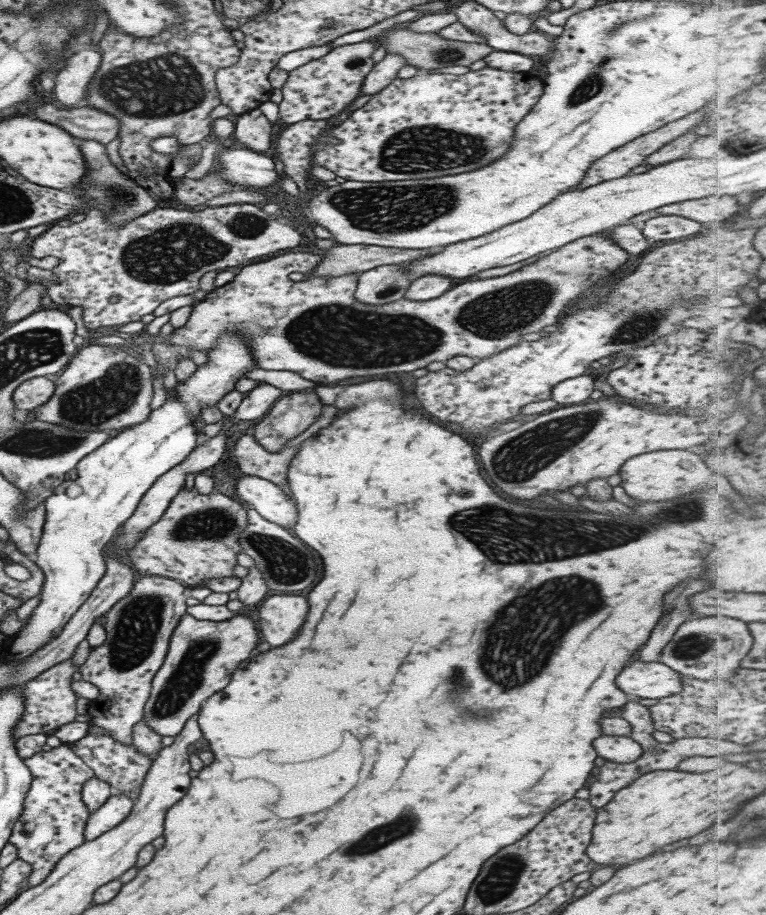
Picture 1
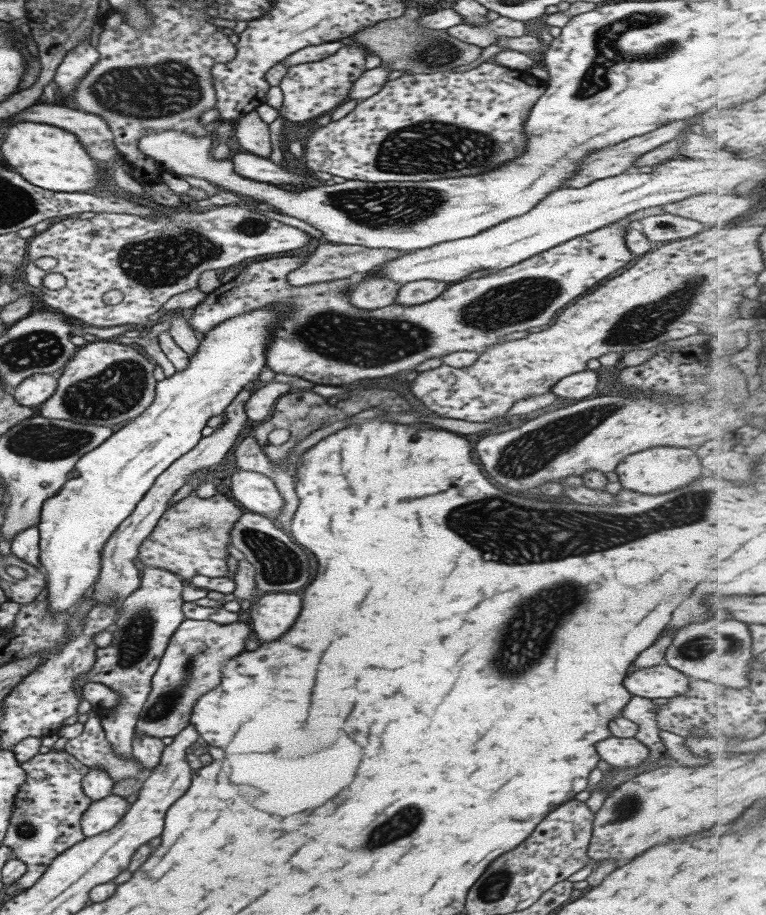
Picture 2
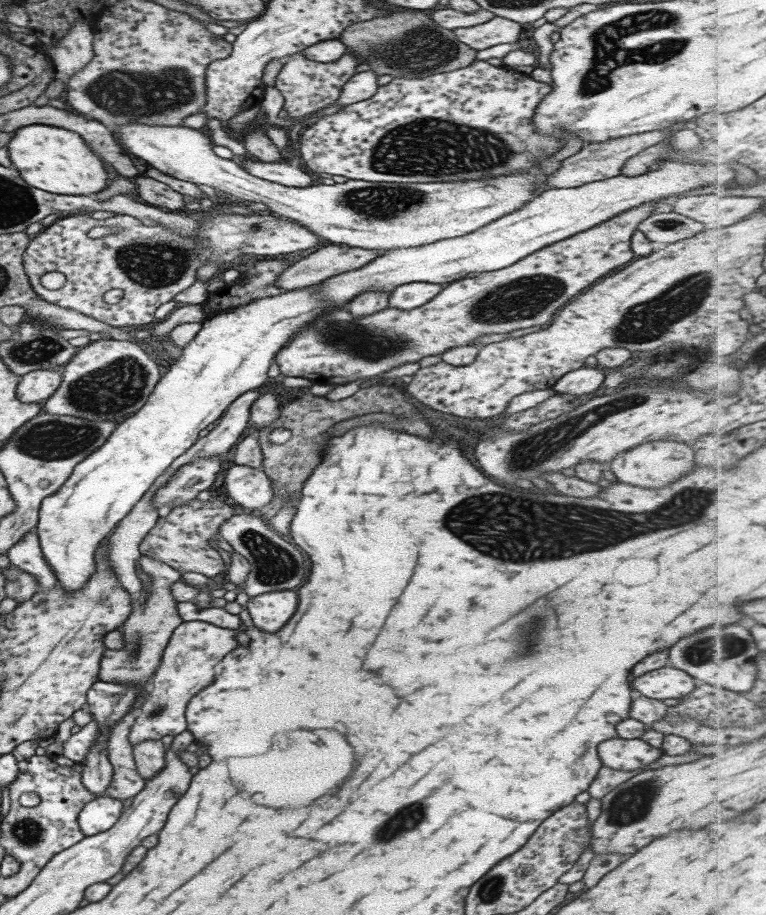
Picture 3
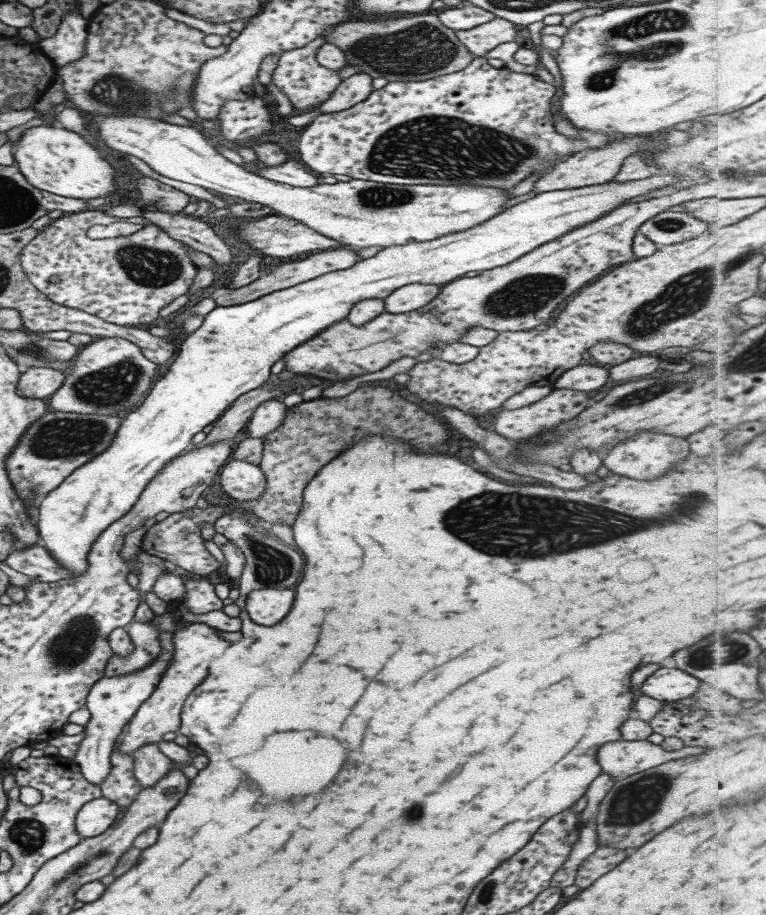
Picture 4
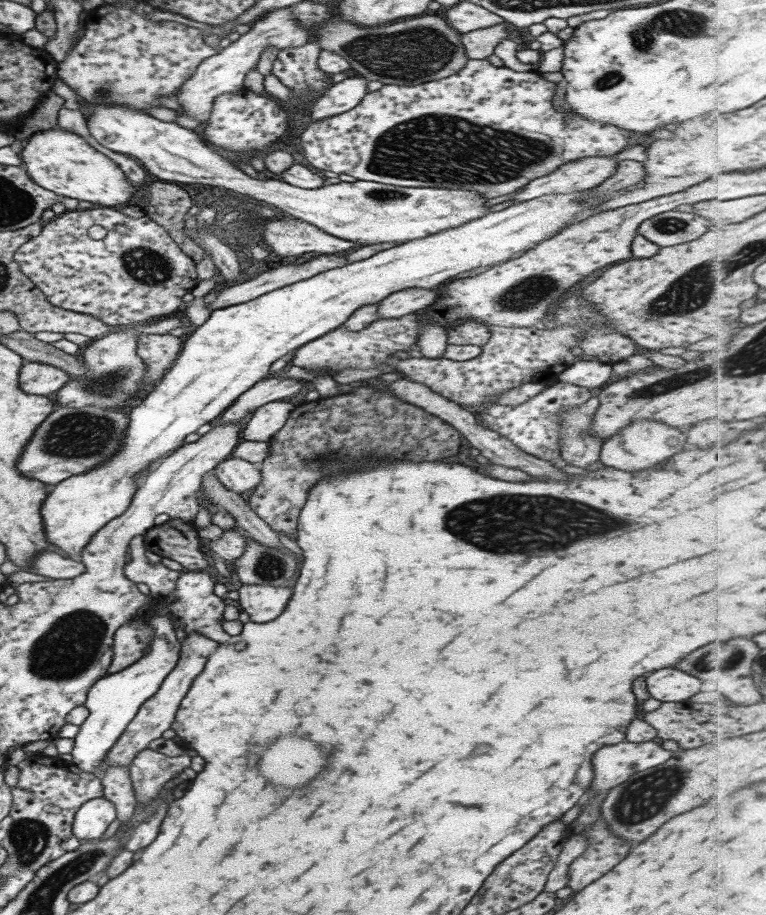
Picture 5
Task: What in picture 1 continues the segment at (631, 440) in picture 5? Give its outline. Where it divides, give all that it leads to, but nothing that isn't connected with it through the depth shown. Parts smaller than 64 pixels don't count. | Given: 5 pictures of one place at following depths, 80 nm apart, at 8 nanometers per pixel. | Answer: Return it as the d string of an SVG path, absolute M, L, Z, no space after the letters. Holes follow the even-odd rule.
M657 450L643 452L628 458L619 468L620 486L625 494L634 500L659 502L673 500L685 488L701 486L711 478L711 470L705 466L700 454L692 450Z

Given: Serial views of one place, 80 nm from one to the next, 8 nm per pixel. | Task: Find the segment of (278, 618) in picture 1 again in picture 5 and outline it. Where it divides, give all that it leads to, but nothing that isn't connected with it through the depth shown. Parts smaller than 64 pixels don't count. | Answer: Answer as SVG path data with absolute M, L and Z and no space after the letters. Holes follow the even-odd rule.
M265 584L234 585L238 593L236 601L240 608L248 614L250 622L257 624L277 618L291 596L291 586L280 588Z

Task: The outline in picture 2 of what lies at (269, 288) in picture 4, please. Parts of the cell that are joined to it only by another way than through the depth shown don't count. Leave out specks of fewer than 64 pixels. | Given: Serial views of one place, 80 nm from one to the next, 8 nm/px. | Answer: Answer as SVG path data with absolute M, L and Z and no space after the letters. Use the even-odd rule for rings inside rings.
M321 241L314 248L313 253L306 257L306 261L298 266L295 270L289 272L286 276L288 283L291 286L305 286L306 284L318 283L321 281L327 282L333 279L347 279L357 276L363 272L370 272L376 266L385 264L405 254L406 251L391 250L388 248L367 248L366 246L335 244Z

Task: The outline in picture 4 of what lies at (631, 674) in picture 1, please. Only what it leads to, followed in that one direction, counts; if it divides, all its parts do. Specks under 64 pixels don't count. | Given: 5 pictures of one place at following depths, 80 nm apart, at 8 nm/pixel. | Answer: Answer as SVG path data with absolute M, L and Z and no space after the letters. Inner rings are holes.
M659 668L643 680L641 692L651 699L671 703L692 696L702 684L681 670Z

